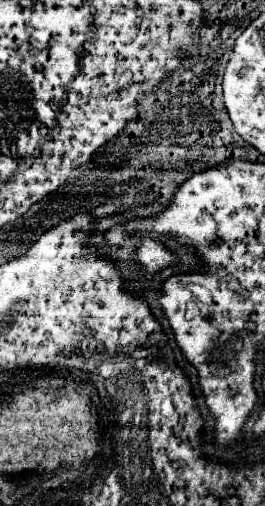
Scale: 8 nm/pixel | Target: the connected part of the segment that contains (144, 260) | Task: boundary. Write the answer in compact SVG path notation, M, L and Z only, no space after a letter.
M144 241L144 243L140 243L140 247L136 251L136 259L148 271L156 271L160 267L166 267L166 265L174 263L174 257L166 251L166 247L160 245L160 243L156 243L156 241Z

